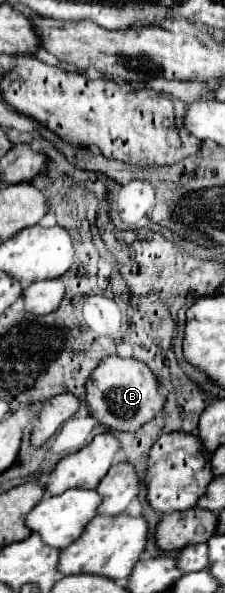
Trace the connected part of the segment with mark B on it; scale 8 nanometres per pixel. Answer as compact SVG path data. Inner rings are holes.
M106 356L90 374L86 382L86 408L92 418L96 418L98 424L104 424L112 432L134 432L144 422L154 418L164 408L164 398L158 394L158 382L156 376L148 370L146 364L134 360L134 358L120 358L120 356Z

